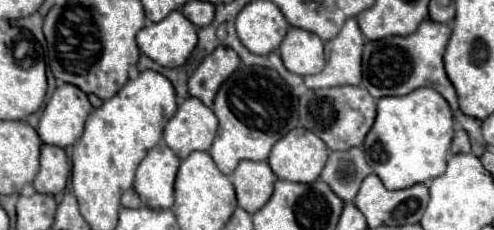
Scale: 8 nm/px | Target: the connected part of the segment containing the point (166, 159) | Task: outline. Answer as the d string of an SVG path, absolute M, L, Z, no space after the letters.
M155 145L137 167L133 189L147 207L171 207L179 157L167 145Z

